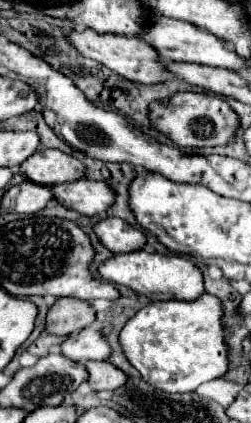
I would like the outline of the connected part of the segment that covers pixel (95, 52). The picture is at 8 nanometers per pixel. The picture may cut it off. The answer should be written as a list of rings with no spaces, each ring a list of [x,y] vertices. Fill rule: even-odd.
[[[71,29],[67,35],[65,35],[65,41],[75,47],[83,57],[87,59],[93,59],[97,63],[103,63],[105,67],[109,67],[111,71],[119,73],[121,77],[125,79],[131,79],[135,83],[143,83],[143,85],[151,85],[151,83],[159,83],[163,81],[163,75],[167,73],[159,53],[149,45],[149,43],[143,43],[143,39],[131,35],[113,35],[113,33],[95,33],[91,29],[85,29],[85,31],[75,31]]]

